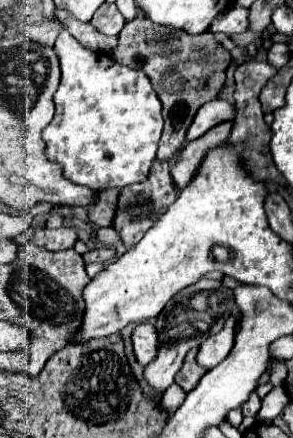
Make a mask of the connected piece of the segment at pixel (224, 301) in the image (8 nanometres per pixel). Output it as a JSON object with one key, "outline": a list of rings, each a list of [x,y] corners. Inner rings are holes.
{"outline":[[[203,278],[199,280],[197,284],[181,290],[179,294],[175,294],[165,310],[159,314],[155,326],[157,326],[157,334],[161,338],[161,350],[159,350],[159,356],[157,360],[153,360],[147,368],[145,368],[145,378],[147,382],[155,388],[155,390],[167,390],[173,380],[175,380],[175,374],[179,372],[179,368],[183,366],[183,360],[185,360],[185,354],[195,348],[195,346],[201,346],[201,342],[209,336],[209,334],[215,334],[223,328],[223,324],[227,322],[229,316],[237,316],[239,314],[239,306],[235,302],[235,296],[233,296],[233,290],[231,288],[225,288],[221,284],[221,280],[209,280],[209,278]]]}

